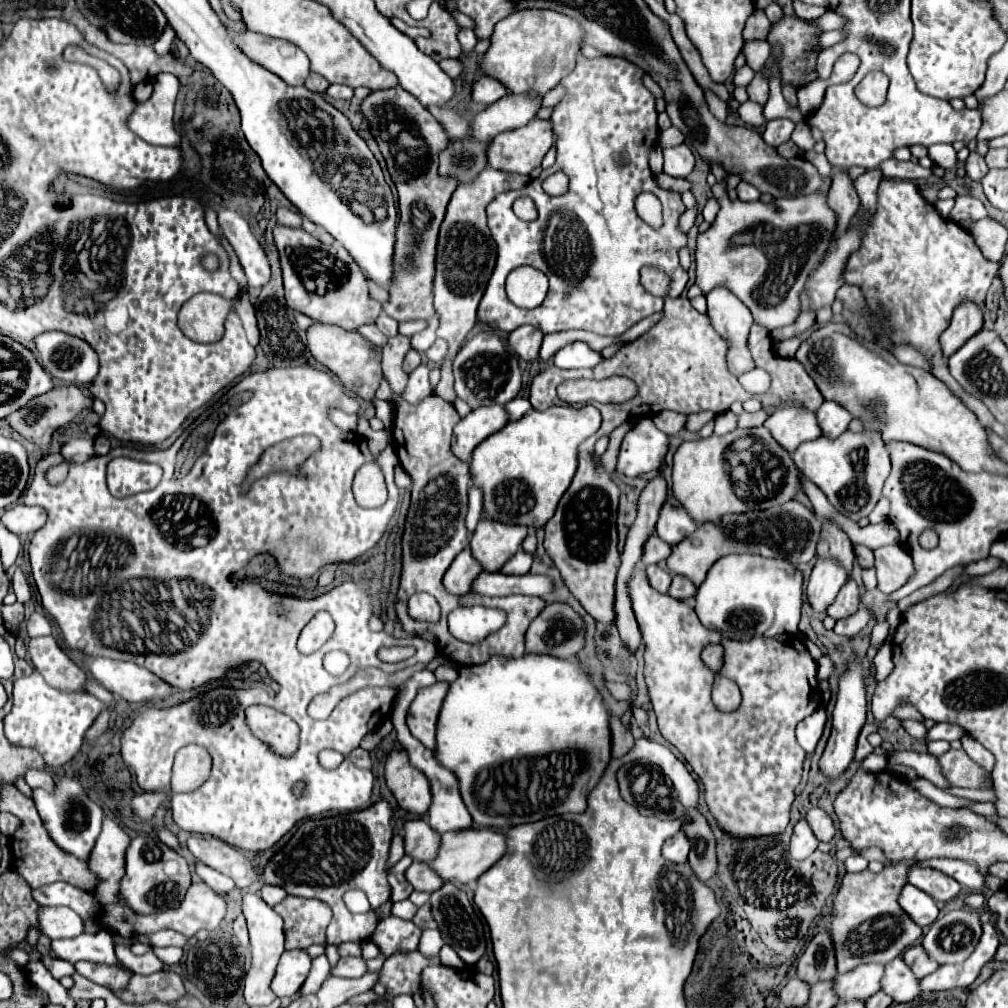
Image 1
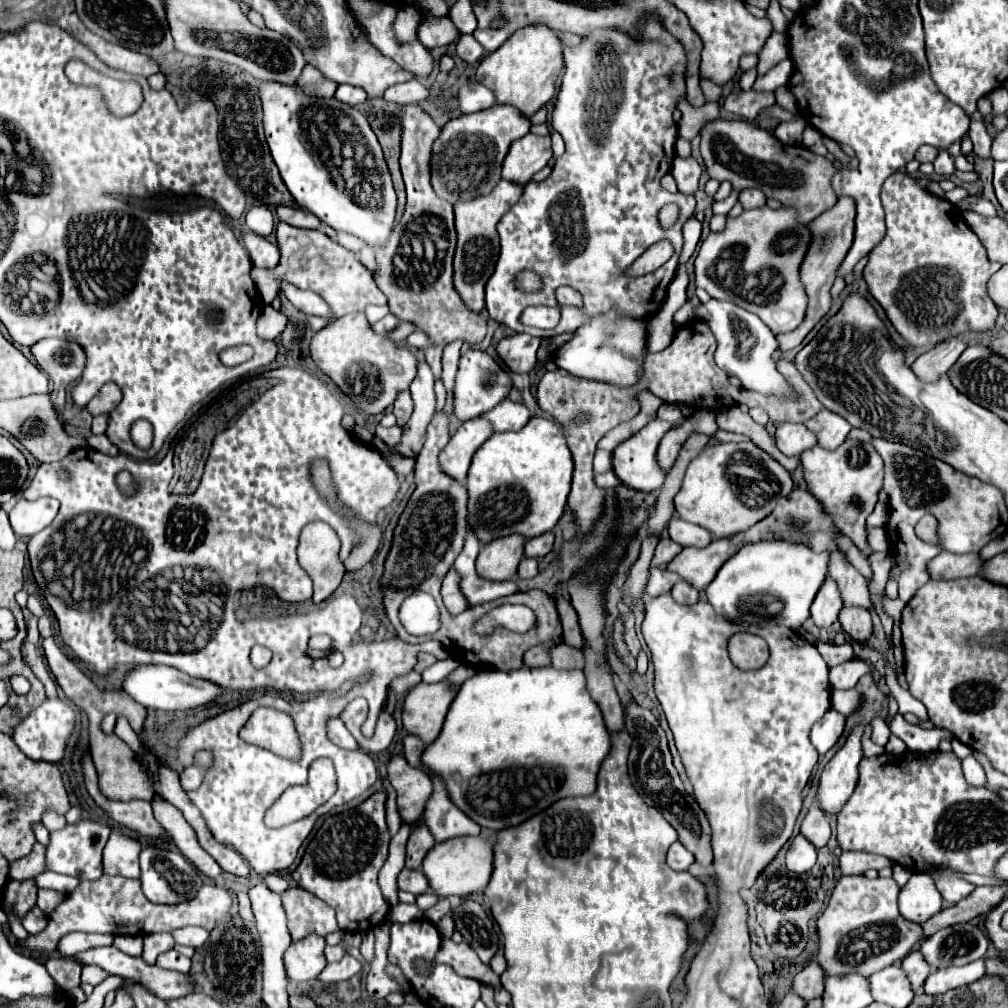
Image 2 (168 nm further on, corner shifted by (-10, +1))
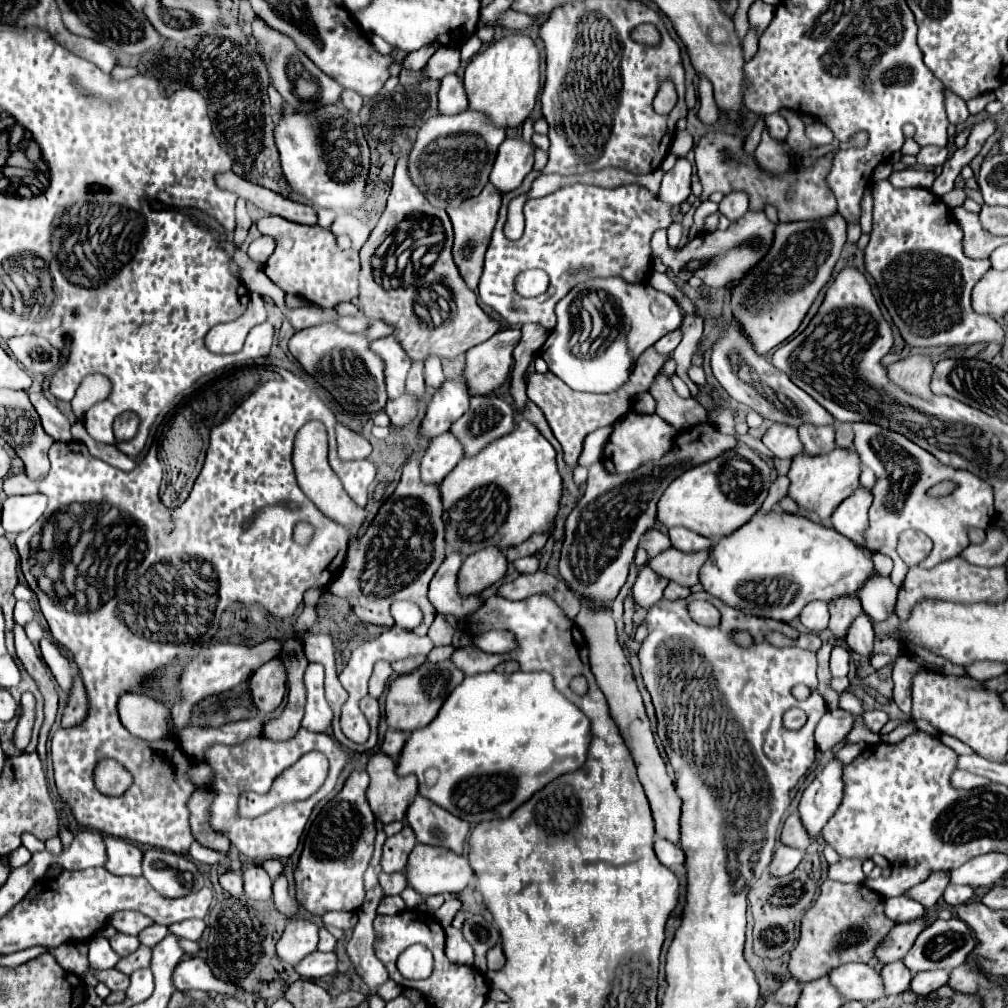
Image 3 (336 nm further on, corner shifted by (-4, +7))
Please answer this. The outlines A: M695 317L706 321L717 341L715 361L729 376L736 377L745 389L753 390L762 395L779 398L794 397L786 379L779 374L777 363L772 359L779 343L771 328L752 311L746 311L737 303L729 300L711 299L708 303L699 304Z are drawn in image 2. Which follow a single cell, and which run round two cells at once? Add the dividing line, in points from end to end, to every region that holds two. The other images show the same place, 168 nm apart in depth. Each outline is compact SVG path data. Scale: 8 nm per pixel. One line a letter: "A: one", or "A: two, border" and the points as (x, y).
A: one

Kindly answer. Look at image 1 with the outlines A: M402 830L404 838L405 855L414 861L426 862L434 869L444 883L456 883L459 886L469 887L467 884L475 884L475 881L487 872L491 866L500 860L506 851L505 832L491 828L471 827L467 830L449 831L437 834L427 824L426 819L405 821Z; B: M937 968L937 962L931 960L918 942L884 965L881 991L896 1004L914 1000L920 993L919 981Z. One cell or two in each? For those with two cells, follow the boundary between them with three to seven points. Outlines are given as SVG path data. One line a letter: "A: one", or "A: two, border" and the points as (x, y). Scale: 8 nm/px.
A: two, border (440, 835), (438, 849), (434, 858), (428, 863)
B: two, border (902, 955), (904, 963), (919, 980)

